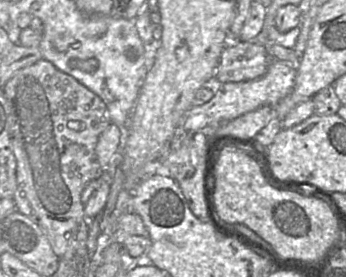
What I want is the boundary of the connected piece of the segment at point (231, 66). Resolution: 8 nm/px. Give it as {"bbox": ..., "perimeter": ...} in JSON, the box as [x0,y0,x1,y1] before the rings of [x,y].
{"bbox":[215,41,270,83],"perimeter":[[[229,41],[221,52],[215,76],[221,83],[241,82],[256,79],[265,74],[270,62],[266,47],[257,41]]]}

